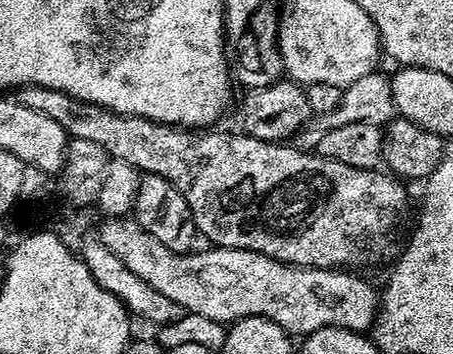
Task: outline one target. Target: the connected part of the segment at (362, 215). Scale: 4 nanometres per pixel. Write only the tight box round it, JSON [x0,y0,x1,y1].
[17,82,407,270]

